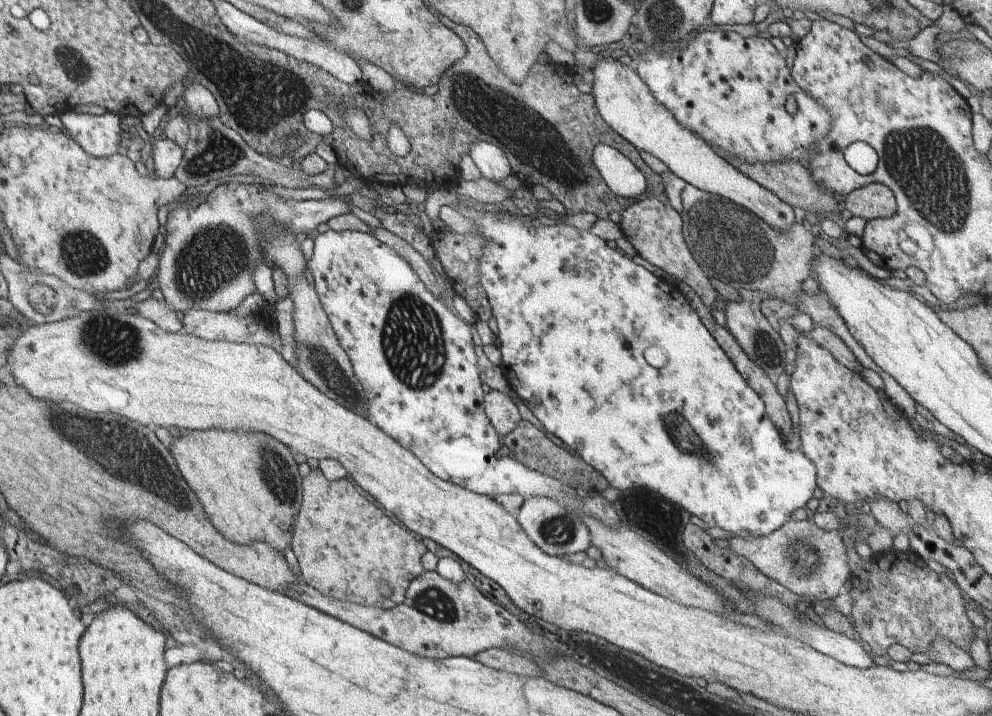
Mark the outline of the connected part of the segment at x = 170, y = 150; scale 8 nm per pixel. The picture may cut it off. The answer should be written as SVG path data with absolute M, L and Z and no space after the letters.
M170 139L164 141L155 140L151 145L153 157L149 162L150 168L160 179L169 179L178 168L183 157L183 150Z

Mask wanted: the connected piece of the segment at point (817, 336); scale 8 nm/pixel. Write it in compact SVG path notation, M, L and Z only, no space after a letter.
M815 326L813 330L804 333L808 338L813 338L820 346L828 349L830 353L848 369L860 373L863 370L861 362L855 354L848 348L847 344L840 336L834 334L826 326Z

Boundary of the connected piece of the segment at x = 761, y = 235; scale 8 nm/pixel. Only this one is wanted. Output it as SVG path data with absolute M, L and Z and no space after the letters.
M686 183L681 192L683 220L683 237L694 260L705 270L705 273L718 279L725 279L737 290L749 288L762 290L772 297L780 298L790 304L798 305L802 290L802 282L812 277L811 260L815 251L814 238L816 229L794 223L785 231L771 227L764 219L755 215L738 203L715 195Z

